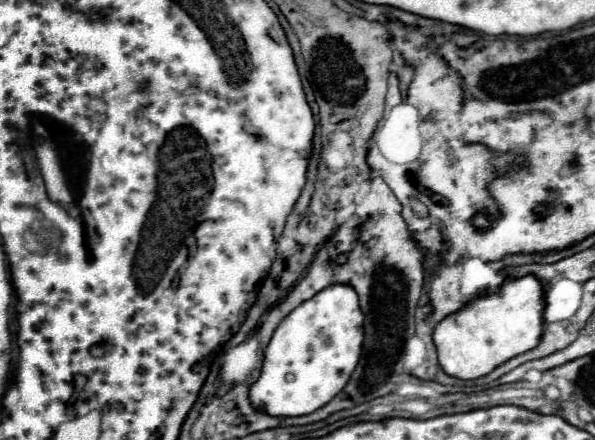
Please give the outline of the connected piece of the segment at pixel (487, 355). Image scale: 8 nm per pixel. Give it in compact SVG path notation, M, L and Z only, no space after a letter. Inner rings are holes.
M537 277L507 279L497 293L473 299L461 311L447 315L433 331L439 367L457 379L471 381L491 373L511 357L539 345L543 333L543 285Z

